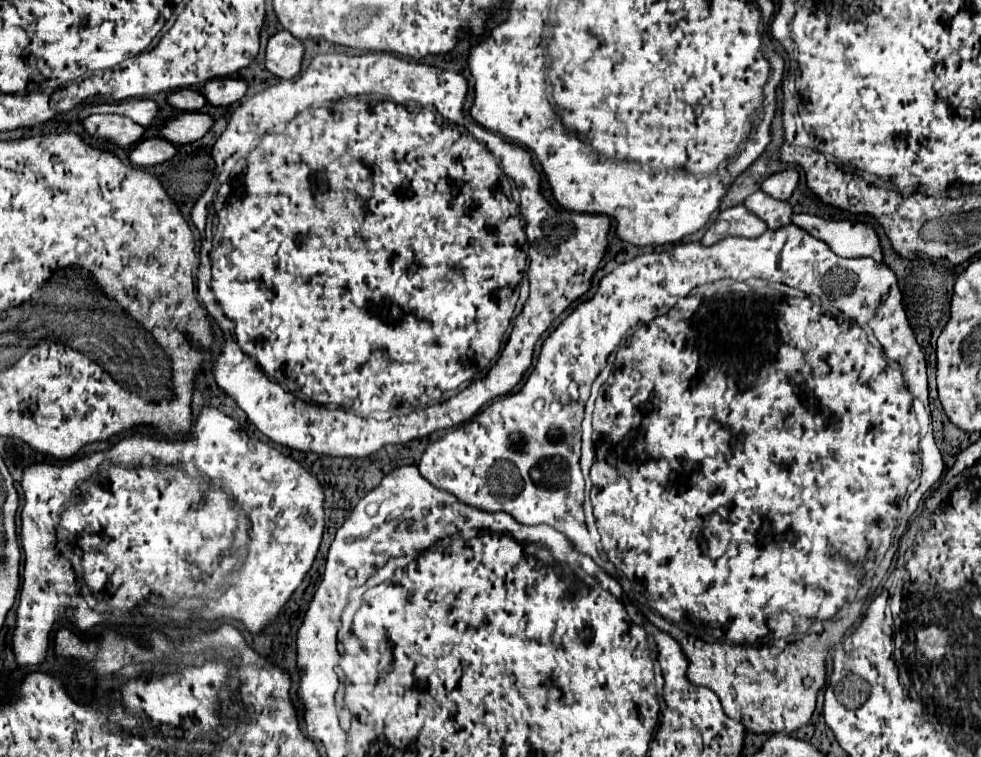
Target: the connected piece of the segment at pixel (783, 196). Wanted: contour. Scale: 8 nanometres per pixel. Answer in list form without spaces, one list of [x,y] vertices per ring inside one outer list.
[[[793,168],[779,170],[761,182],[761,192],[765,192],[767,196],[771,196],[775,200],[789,200],[797,186],[797,180],[799,180],[797,170],[793,170]]]

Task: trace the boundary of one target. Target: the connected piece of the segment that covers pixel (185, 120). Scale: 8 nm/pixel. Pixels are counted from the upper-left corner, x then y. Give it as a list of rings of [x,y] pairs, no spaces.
[[[181,112],[173,120],[157,126],[159,138],[171,142],[171,144],[187,144],[199,140],[213,124],[213,118],[199,112]]]

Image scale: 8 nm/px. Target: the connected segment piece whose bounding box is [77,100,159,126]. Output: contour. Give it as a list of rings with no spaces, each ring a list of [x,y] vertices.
[[[127,100],[127,102],[111,102],[111,104],[95,104],[85,106],[77,118],[85,120],[91,114],[121,114],[131,118],[133,122],[141,126],[151,126],[155,116],[159,112],[159,106],[153,100]]]

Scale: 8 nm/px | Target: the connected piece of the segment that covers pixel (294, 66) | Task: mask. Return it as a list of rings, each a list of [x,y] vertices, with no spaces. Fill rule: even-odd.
[[[279,30],[269,38],[265,50],[265,68],[277,78],[293,78],[301,70],[303,42],[287,30]]]

